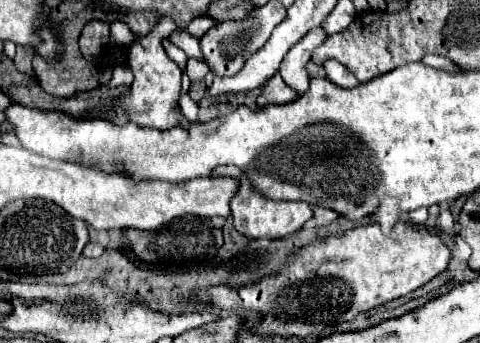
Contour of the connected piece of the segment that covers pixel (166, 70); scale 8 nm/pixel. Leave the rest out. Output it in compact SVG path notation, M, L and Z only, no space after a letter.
M163 18L155 30L151 30L147 36L131 44L129 52L129 64L133 68L135 80L125 96L115 98L111 108L99 106L95 108L89 118L107 118L109 122L117 122L119 126L127 122L137 122L137 126L147 126L147 128L157 128L157 130L169 130L171 126L181 126L187 128L191 126L191 120L187 120L179 112L179 94L181 94L181 70L179 66L165 54L161 46L161 38L165 34L173 34L175 24L169 18Z

